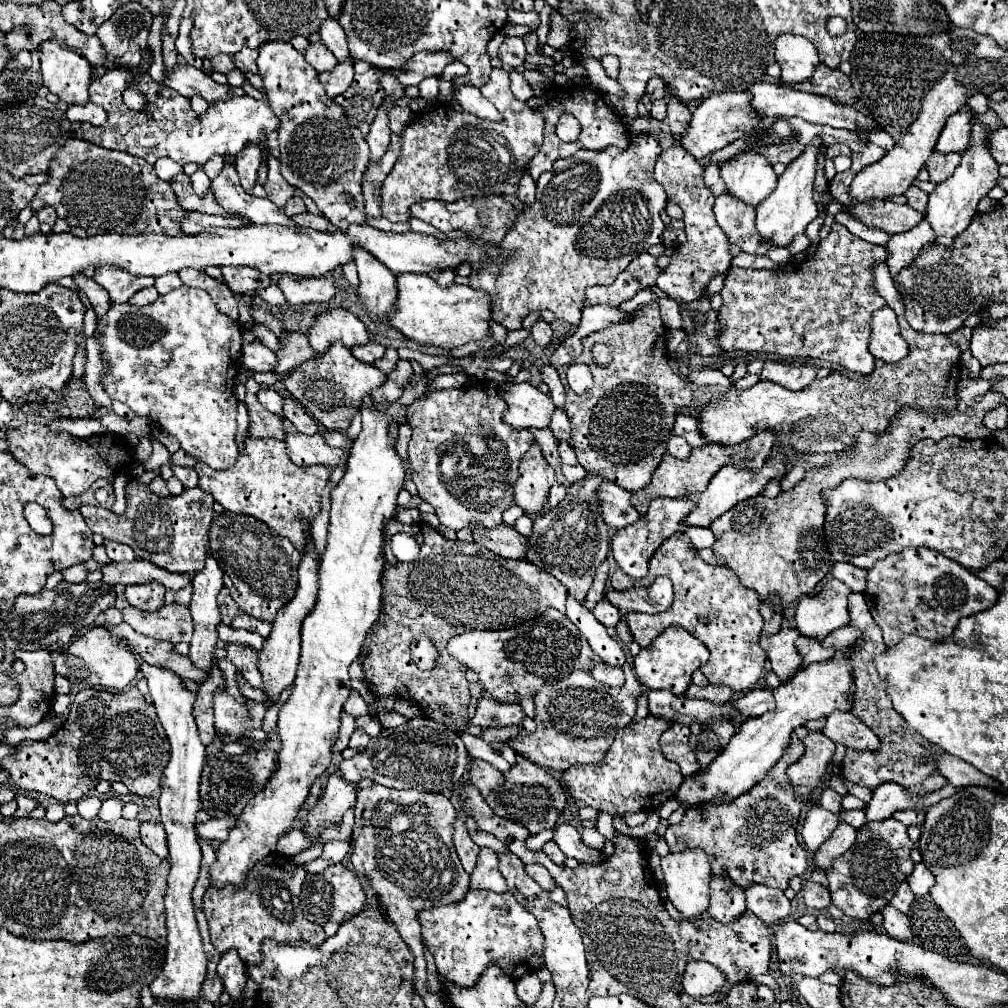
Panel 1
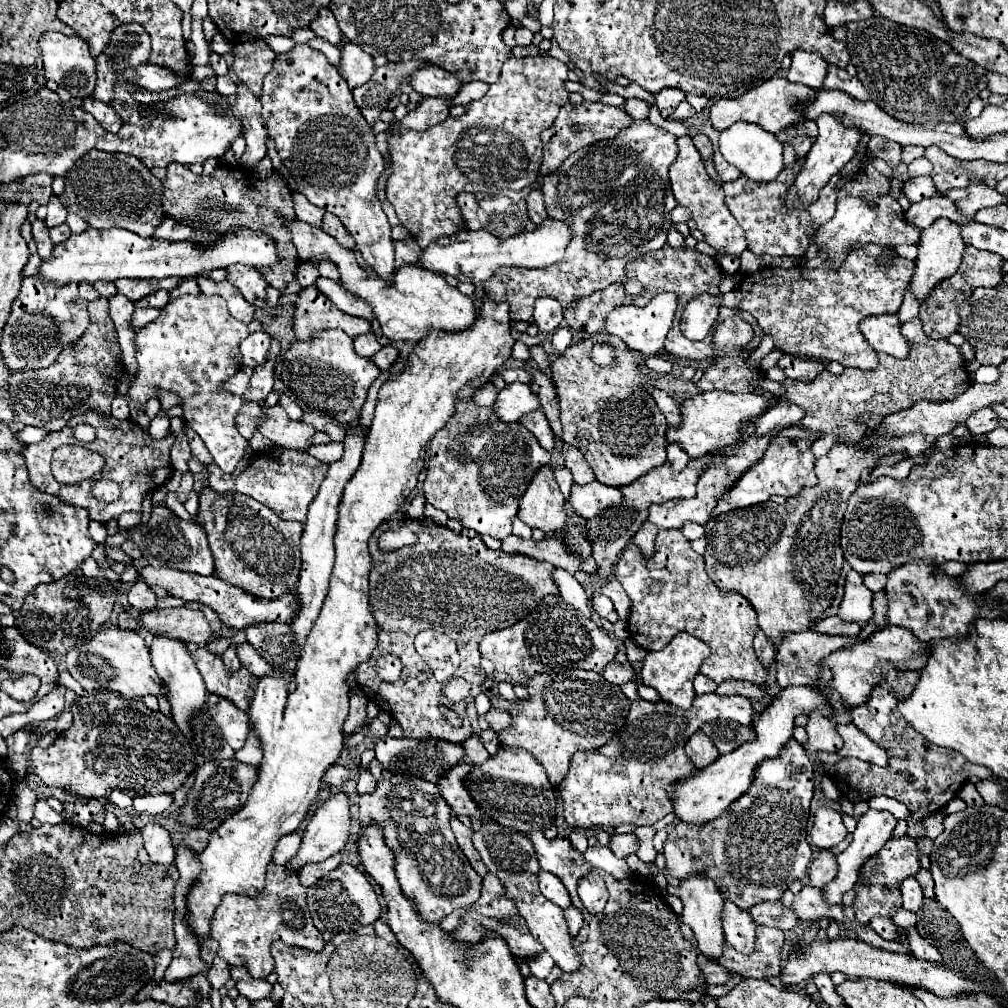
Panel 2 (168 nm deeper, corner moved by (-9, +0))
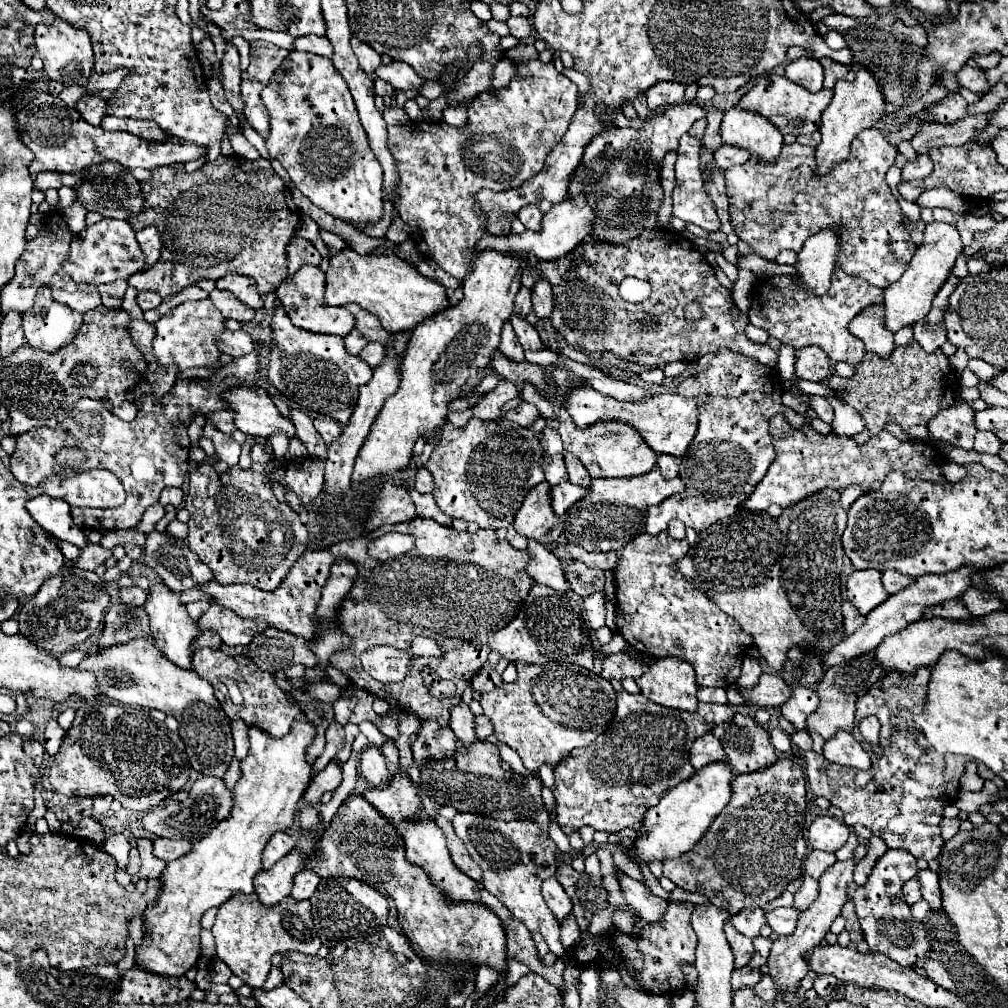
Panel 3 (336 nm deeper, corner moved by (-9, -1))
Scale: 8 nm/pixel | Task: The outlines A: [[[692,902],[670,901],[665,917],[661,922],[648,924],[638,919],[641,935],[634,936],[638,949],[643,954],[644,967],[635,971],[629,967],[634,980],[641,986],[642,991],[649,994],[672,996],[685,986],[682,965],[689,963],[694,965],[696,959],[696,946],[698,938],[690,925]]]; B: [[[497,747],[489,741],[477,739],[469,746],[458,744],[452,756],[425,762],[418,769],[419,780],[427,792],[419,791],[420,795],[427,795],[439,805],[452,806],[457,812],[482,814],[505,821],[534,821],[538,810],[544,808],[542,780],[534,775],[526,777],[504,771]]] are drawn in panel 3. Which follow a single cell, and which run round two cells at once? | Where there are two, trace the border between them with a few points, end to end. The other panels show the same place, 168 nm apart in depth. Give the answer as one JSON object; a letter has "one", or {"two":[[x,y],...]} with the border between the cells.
{"A":"one","B":"one"}

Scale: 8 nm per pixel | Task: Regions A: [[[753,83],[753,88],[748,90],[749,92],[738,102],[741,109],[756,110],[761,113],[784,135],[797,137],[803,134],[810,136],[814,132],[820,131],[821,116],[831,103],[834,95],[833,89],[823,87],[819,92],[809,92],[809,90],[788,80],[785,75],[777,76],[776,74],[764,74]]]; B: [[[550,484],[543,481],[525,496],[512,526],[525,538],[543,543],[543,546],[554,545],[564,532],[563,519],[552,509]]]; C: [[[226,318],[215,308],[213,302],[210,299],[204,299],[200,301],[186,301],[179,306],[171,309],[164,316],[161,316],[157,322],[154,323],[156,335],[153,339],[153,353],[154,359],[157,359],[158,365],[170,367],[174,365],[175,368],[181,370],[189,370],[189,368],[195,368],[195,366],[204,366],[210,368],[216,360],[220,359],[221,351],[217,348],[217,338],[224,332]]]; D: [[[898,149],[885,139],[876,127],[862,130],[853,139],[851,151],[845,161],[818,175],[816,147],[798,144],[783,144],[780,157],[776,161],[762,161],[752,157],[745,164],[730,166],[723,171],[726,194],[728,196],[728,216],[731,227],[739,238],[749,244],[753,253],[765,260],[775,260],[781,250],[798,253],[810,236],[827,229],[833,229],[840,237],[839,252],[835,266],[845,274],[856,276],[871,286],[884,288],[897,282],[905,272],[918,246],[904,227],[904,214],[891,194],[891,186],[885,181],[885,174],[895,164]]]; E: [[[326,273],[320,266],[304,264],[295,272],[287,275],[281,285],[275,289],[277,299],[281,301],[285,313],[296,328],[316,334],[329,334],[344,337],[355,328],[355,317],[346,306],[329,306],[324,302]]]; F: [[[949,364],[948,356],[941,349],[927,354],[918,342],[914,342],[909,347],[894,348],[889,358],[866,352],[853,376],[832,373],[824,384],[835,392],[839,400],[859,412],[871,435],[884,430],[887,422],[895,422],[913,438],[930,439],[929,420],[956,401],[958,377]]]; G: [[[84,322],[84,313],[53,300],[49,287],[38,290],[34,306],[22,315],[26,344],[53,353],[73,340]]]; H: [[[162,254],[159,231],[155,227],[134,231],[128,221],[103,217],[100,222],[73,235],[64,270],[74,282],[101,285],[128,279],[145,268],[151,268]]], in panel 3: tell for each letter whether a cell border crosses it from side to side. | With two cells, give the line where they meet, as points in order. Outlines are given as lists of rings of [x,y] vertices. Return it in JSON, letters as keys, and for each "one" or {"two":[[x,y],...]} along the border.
{"A":"one","B":"one","C":"one","D":"one","E":"one","F":"one","G":"one","H":{"two":[[136,231],[135,239],[143,252],[146,267]]}}

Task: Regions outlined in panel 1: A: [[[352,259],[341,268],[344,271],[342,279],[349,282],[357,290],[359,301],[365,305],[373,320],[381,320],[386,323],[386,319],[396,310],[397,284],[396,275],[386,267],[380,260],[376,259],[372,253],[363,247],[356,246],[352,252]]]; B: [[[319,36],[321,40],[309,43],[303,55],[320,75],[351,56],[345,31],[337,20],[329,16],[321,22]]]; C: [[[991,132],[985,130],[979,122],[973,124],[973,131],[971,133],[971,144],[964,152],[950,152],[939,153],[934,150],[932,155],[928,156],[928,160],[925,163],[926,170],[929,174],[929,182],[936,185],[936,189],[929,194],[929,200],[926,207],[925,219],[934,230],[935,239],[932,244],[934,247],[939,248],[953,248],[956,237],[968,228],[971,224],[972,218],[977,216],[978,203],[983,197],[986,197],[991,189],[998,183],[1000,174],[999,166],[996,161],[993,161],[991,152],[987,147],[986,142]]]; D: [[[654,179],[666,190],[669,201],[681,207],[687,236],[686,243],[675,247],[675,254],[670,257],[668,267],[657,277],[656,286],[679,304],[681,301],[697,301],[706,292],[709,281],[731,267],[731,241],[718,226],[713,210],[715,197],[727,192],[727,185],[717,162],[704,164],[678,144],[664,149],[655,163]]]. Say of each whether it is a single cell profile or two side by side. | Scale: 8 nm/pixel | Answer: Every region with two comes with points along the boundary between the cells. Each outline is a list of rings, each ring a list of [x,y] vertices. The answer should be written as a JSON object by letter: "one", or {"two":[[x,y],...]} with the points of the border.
{"A":{"two":[[353,261],[358,275],[358,285],[356,288]]},"B":{"two":[[321,40],[330,51],[339,61]]},"C":{"two":[[961,153],[959,165],[953,173],[936,185]]},"D":{"two":[[705,164],[702,173],[704,184],[714,197]]}}

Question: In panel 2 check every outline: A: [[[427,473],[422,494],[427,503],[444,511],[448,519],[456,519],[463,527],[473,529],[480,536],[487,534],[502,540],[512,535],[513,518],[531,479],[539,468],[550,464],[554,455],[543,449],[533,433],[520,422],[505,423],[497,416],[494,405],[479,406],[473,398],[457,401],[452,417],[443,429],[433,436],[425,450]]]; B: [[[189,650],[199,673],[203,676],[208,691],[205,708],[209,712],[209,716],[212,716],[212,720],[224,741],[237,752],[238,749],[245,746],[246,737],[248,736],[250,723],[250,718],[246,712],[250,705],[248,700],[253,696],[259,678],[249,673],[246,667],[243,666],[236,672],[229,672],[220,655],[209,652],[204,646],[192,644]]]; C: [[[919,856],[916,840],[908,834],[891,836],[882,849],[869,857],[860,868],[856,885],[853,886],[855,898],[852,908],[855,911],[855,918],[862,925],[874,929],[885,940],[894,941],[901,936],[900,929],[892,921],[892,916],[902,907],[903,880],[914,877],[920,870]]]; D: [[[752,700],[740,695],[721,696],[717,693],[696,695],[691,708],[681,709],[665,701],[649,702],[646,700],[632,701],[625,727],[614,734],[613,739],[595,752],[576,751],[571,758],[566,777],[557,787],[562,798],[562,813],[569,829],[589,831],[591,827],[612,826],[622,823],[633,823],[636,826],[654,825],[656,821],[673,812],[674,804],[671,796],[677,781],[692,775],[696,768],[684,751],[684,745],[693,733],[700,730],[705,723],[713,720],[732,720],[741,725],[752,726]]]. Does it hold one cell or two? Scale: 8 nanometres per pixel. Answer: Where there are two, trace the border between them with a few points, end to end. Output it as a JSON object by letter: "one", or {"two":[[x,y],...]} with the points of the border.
{"A":"one","B":{"two":[[208,694],[213,693],[223,696],[245,711]]},"C":"one","D":"one"}

